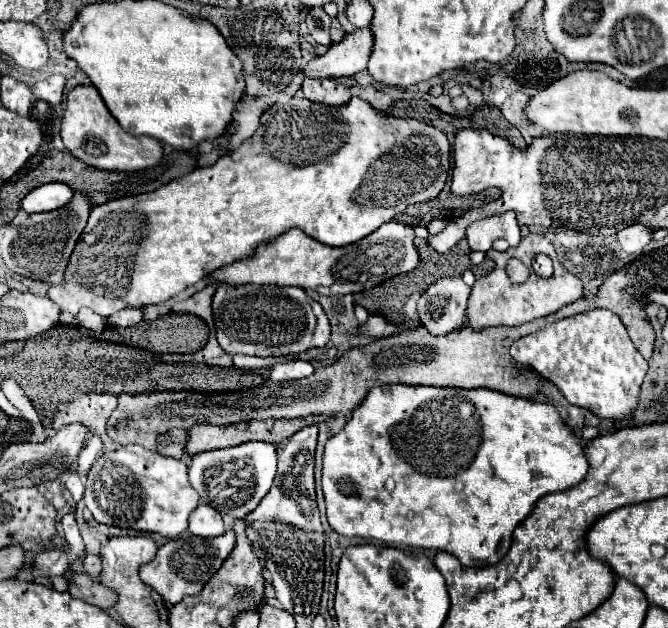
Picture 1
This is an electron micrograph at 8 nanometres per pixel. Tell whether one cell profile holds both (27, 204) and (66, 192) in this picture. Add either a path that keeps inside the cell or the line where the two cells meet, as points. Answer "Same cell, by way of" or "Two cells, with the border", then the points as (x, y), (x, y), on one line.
Same cell, by way of (46, 194)

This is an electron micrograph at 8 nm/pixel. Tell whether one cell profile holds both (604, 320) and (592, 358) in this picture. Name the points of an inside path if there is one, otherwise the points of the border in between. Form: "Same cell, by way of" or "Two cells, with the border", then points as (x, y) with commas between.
Same cell, by way of (599, 339)

